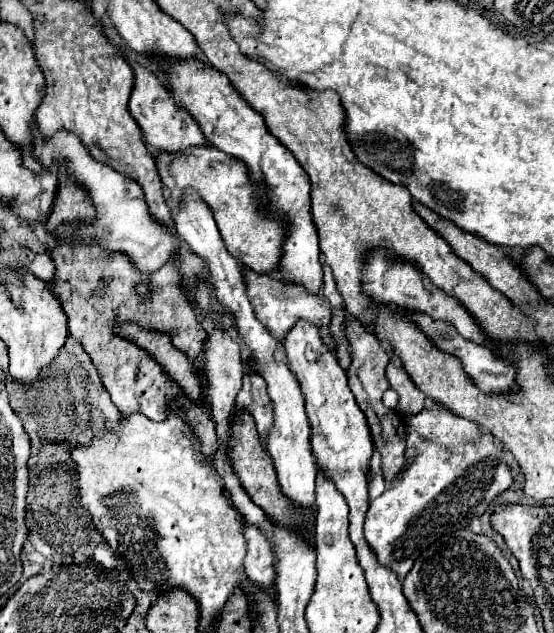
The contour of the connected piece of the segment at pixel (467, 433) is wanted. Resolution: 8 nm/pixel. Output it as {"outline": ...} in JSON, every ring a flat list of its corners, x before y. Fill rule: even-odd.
{"outline":[[442,405,408,417,406,429,406,467,392,487,370,501,364,521,366,541,378,561,394,569,398,577,406,577,412,569,422,545,430,547,446,531,468,527,514,481,504,449,496,447,494,437]]}

